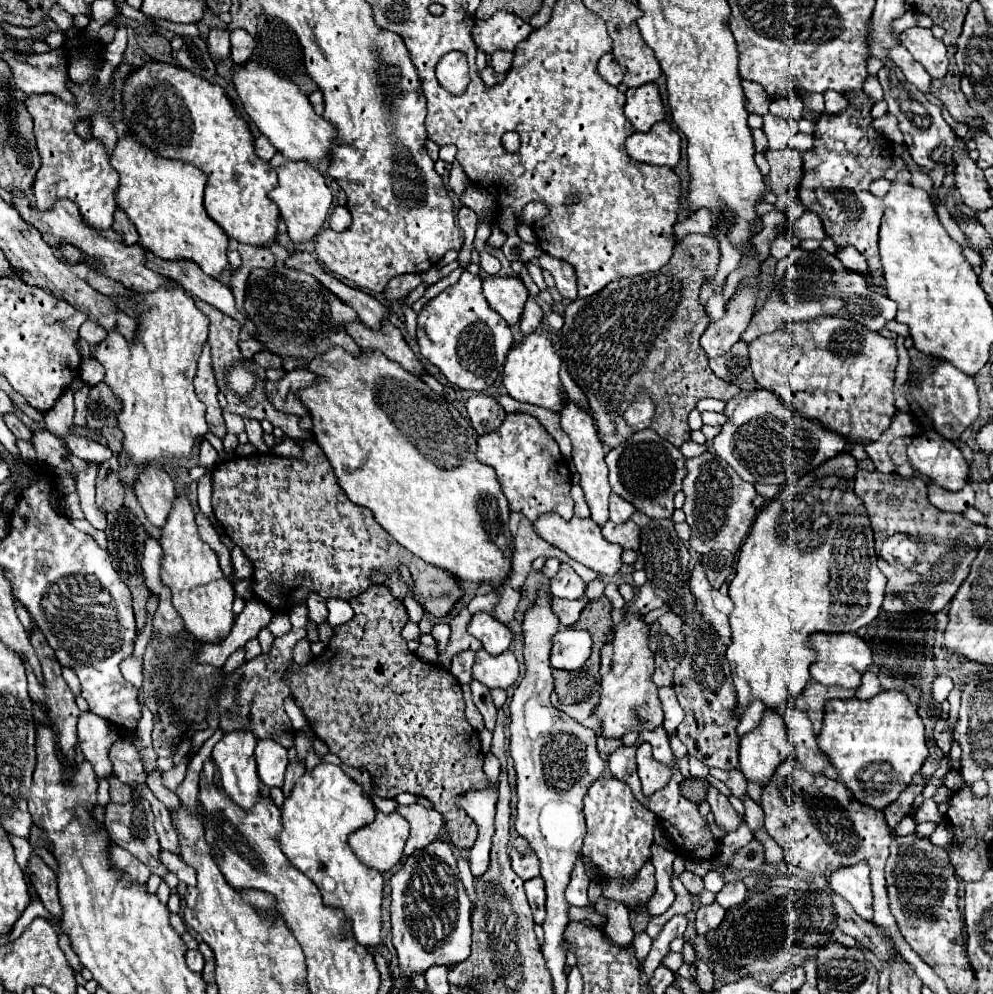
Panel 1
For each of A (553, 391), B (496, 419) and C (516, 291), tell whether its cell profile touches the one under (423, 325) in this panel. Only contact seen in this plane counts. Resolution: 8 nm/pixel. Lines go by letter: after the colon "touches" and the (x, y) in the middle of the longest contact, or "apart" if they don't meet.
A: touches (506, 357)
B: touches (479, 391)
C: touches (491, 306)

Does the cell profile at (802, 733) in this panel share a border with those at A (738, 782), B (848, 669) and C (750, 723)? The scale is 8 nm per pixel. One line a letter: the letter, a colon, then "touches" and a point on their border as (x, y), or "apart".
A: apart
B: apart
C: apart

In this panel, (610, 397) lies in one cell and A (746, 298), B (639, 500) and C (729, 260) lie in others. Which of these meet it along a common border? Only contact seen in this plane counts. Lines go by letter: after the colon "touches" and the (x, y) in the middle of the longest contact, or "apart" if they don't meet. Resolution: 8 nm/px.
A: touches (700, 343)
B: touches (621, 442)
C: touches (719, 258)

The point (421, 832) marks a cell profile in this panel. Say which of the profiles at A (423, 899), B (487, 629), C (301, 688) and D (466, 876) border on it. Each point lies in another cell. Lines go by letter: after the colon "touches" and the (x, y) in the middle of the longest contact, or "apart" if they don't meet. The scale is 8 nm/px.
A: touches (422, 847)
B: apart
C: touches (440, 814)
D: apart

